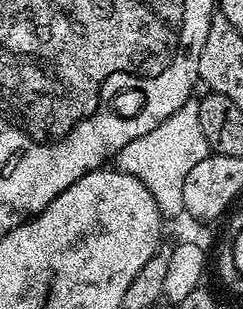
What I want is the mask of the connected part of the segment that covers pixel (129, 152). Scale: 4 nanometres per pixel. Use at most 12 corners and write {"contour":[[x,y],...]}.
{"contour":[[189,99],[114,158],[165,218],[185,212],[182,187],[210,157]]}

